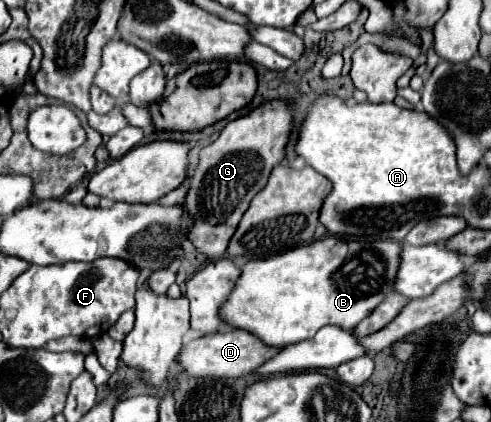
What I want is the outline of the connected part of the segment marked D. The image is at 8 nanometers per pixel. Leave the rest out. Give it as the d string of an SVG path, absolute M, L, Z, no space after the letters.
M230 330L230 332L216 332L216 334L206 334L202 338L192 340L190 344L184 346L182 354L178 356L180 366L184 372L190 376L214 376L214 378L238 378L254 372L260 368L268 358L276 356L278 348L264 344L258 336L246 332L246 330Z

